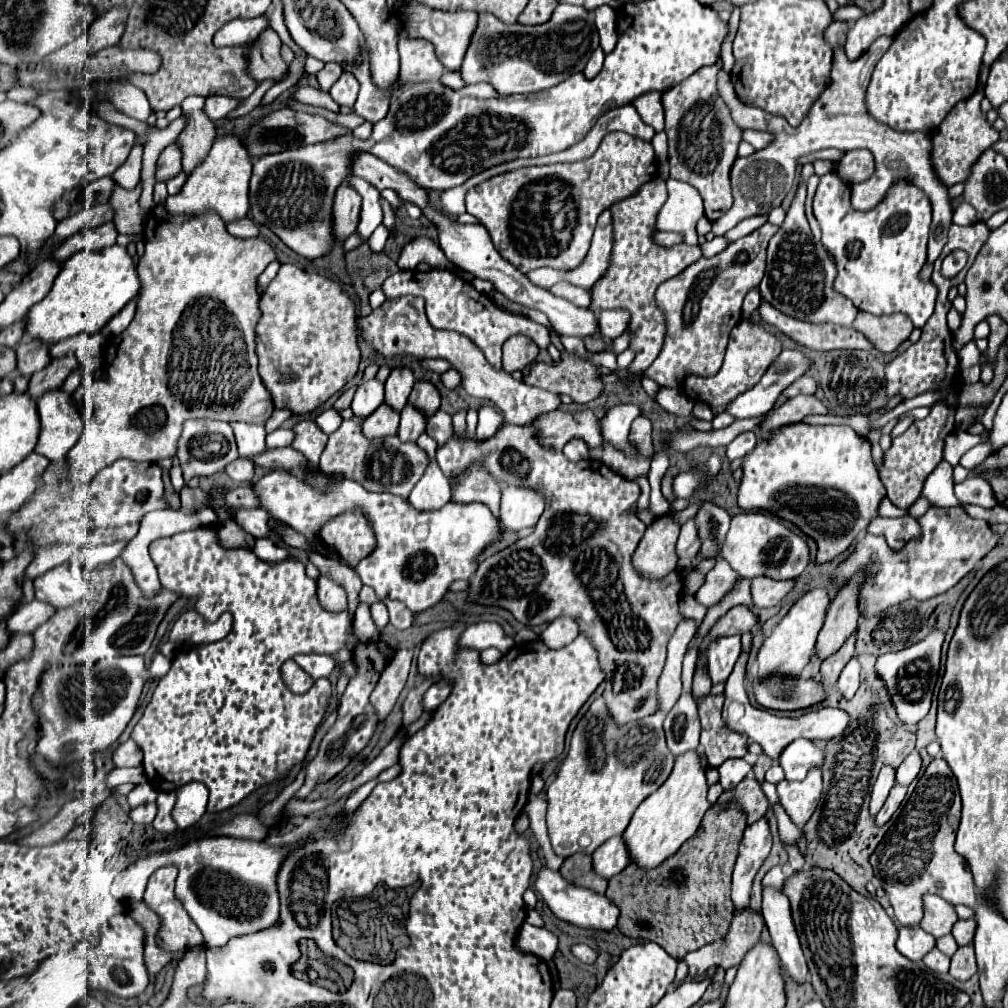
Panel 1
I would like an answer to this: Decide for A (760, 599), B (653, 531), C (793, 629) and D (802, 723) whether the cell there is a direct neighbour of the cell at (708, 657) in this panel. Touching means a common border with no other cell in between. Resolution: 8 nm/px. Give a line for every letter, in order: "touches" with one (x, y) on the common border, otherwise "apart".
A: apart
B: apart
C: apart
D: touches (733, 667)

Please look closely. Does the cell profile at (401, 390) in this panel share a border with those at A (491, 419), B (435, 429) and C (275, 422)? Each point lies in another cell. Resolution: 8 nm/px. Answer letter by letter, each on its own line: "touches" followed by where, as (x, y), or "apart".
A: apart
B: apart
C: apart

